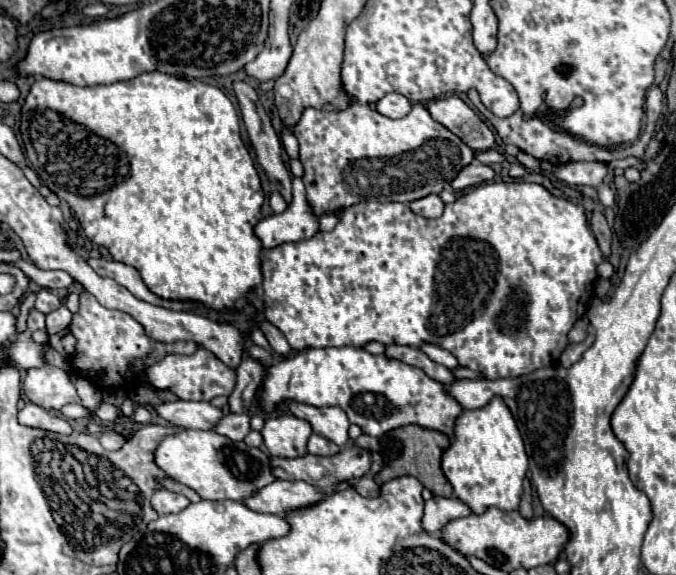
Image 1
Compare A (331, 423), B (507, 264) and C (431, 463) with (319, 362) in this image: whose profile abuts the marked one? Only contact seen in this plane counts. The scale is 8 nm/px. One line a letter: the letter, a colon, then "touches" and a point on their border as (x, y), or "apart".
A: touches (321, 407)
B: touches (328, 346)
C: touches (420, 427)

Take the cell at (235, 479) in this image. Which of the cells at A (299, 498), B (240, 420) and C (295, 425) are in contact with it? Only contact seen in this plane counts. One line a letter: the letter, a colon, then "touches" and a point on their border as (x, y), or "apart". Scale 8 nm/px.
A: touches (258, 490)
B: touches (227, 437)
C: touches (266, 452)

